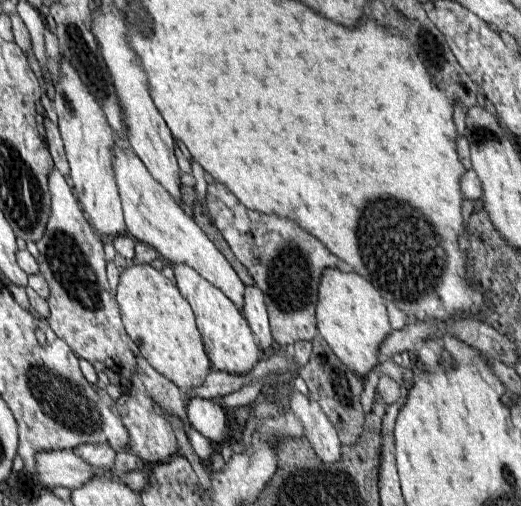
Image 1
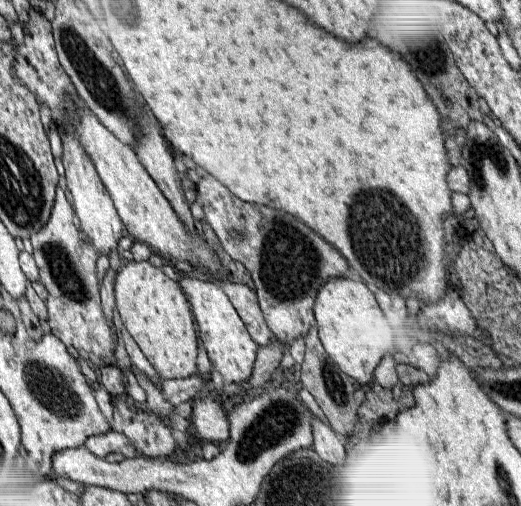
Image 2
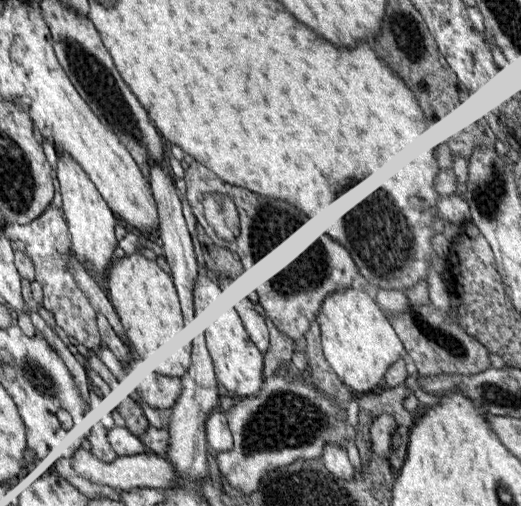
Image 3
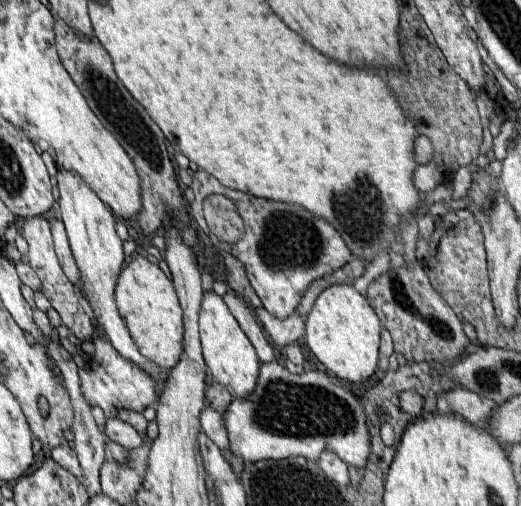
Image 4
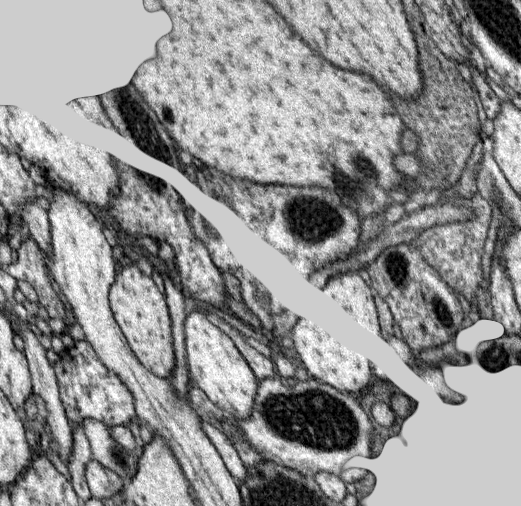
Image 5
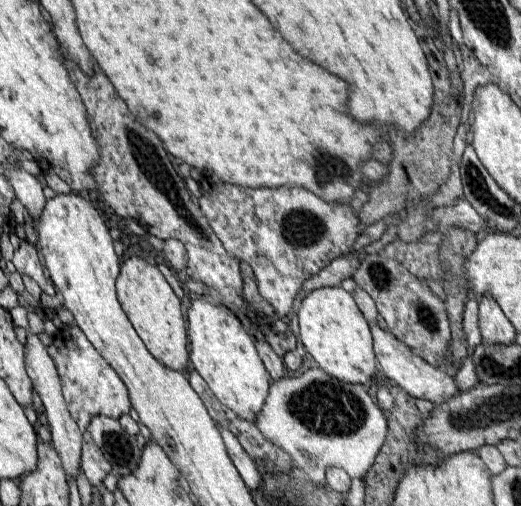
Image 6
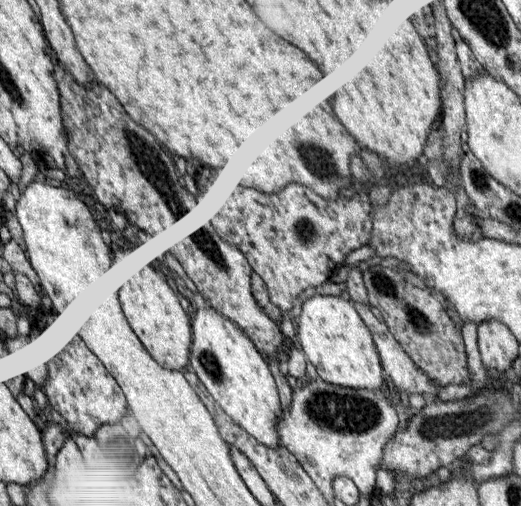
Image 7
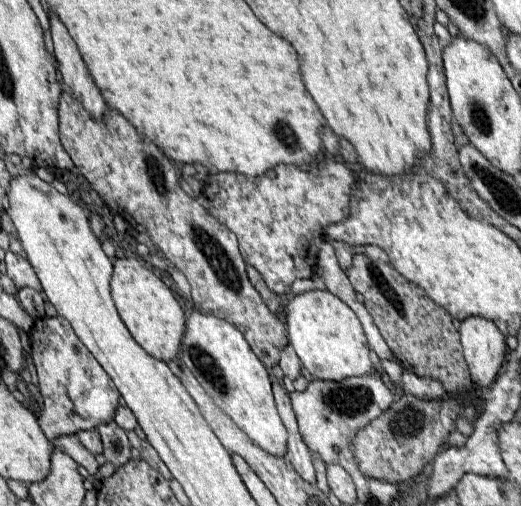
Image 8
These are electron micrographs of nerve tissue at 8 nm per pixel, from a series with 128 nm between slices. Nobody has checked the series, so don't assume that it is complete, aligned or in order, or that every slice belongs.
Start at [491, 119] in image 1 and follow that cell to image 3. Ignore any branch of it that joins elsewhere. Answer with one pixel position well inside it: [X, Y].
[492, 193]

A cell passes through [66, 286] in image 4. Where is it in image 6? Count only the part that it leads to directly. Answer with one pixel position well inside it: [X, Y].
[26, 261]

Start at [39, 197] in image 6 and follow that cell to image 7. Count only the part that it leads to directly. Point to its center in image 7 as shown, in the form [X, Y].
[2, 153]

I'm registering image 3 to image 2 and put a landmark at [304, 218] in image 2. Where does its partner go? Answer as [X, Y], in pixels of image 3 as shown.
[299, 212]

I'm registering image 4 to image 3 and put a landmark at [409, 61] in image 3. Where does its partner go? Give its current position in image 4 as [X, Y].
[417, 70]

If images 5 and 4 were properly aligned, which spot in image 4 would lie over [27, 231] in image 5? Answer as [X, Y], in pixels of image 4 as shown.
[33, 223]

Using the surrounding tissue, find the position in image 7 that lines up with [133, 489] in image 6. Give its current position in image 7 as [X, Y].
[135, 492]

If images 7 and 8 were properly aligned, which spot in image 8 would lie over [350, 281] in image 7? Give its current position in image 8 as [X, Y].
[342, 272]

